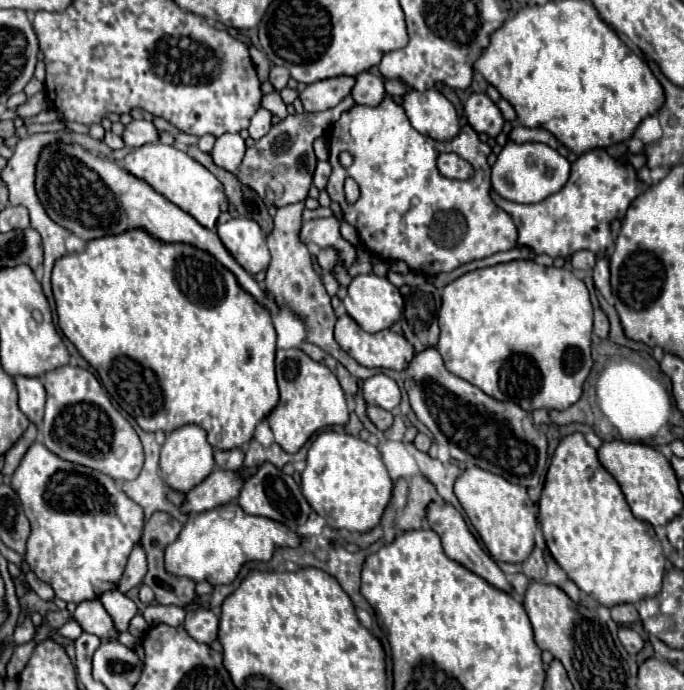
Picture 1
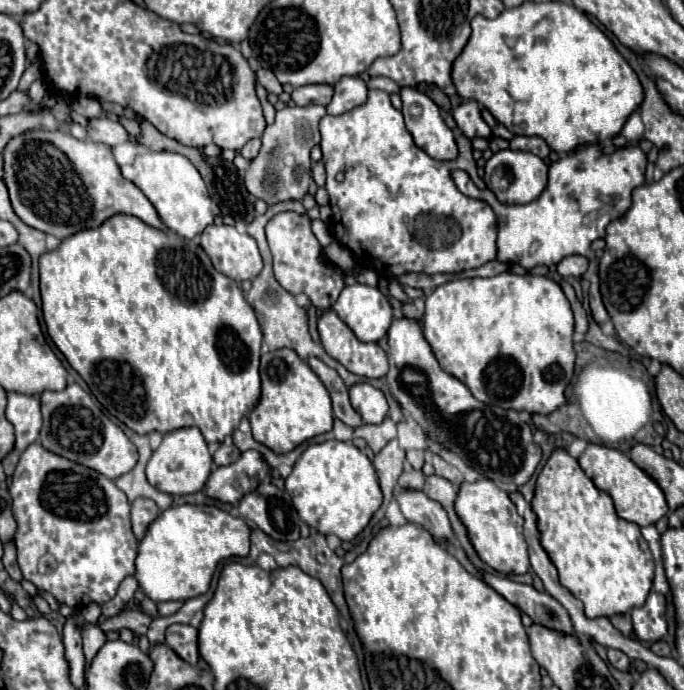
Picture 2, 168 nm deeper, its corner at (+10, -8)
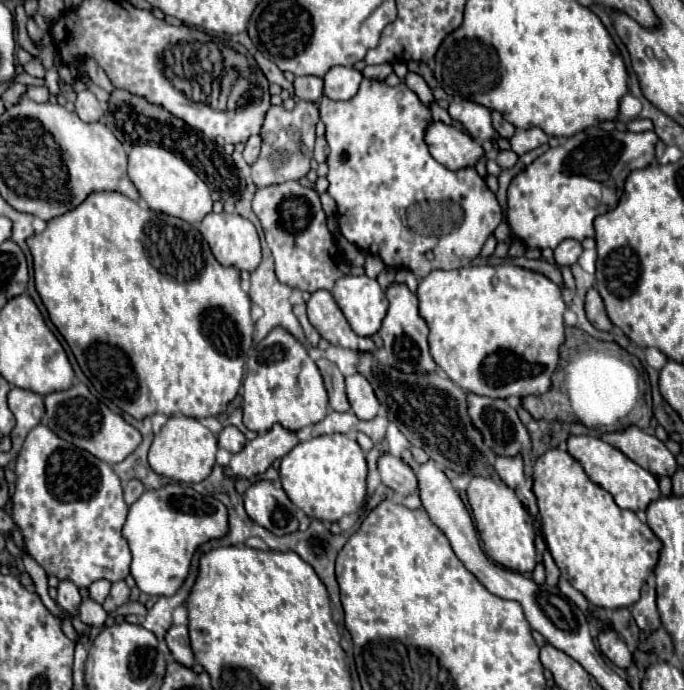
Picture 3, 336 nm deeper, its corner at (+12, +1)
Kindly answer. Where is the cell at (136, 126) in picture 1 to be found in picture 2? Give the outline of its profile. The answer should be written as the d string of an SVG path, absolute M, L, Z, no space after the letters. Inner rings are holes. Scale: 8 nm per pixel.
M110 118L90 120L90 124L88 124L88 136L94 142L106 144L110 148L116 146L116 144L122 144L122 142L130 142L132 140L132 136L128 134L128 130L120 122L114 122Z

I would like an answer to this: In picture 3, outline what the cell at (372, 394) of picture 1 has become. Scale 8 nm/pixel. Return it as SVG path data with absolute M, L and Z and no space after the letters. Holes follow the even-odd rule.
M360 373L356 375L348 375L346 377L346 395L352 407L352 413L360 419L372 419L376 417L380 403L372 391L372 385L368 383L366 377L362 377Z

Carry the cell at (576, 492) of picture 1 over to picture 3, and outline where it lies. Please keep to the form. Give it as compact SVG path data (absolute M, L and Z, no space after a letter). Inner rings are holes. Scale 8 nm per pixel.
M550 449L542 457L538 457L534 465L534 487L532 487L538 509L540 509L540 521L546 545L562 573L570 581L574 589L578 589L594 607L604 609L618 609L618 607L630 607L640 599L640 589L646 583L648 575L658 563L658 555L662 549L660 539L654 535L654 531L642 523L634 511L616 507L612 495L598 485L594 485L582 465L570 457L566 451Z

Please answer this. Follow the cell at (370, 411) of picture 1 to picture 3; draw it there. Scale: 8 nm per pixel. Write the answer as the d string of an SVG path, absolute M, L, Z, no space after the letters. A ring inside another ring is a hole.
M318 359L316 365L322 373L322 379L324 379L328 397L330 397L330 407L334 411L350 411L350 403L348 403L346 391L344 391L344 375L340 373L338 365L328 359Z

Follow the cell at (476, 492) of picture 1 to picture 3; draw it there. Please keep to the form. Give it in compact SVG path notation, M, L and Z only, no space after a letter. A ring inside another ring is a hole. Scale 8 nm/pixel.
M472 477L470 485L468 485L468 501L472 507L476 529L484 543L486 555L494 563L498 563L510 571L518 571L518 573L534 571L534 567L536 567L534 523L532 523L532 517L528 515L528 511L518 501L516 493L498 479Z

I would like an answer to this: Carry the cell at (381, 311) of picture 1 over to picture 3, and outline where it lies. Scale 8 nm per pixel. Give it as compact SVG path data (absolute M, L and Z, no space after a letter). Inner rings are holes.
M344 275L336 281L332 295L356 335L372 337L380 329L388 301L376 279Z

